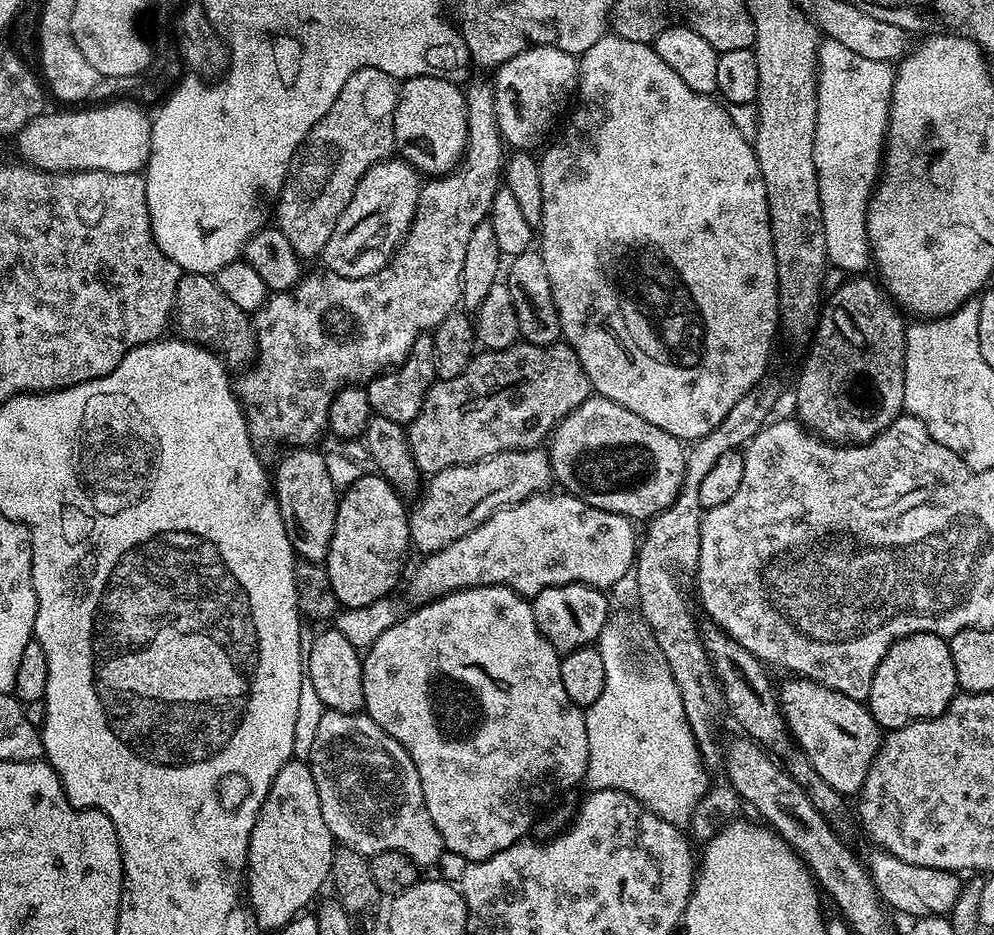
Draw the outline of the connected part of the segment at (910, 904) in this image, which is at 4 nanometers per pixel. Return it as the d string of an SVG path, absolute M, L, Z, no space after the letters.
M872 850L868 860L866 858L866 869L881 901L889 909L897 908L898 911L905 912L908 918L943 916L951 913L951 908L960 900L961 877L954 872L947 872L941 868L914 866L883 850Z

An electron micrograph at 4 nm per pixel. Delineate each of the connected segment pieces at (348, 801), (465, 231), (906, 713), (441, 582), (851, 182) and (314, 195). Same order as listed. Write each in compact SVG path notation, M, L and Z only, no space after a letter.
M326 710L322 714L318 730L314 733L310 767L314 774L314 782L318 786L322 818L326 818L326 826L337 845L349 847L365 857L379 852L401 852L417 866L432 864L440 855L445 855L444 840L438 834L424 805L422 782L418 778L418 770L410 754L363 711Z
M491 83L470 84L467 85L464 92L464 101L466 102L466 147L464 148L464 156L460 159L460 163L455 170L443 176L429 179L421 187L412 224L403 240L400 241L400 246L396 249L390 263L382 270L378 270L378 274L372 274L366 278L342 278L329 271L325 271L324 276L305 275L291 292L272 292L268 299L264 301L263 308L255 313L254 331L258 345L258 355L251 367L241 371L244 373L241 374L240 381L237 379L234 384L236 399L240 401L244 409L244 416L248 420L248 433L252 436L253 445L259 446L261 449L263 449L262 447L276 448L279 444L288 444L287 446L292 448L315 445L317 443L315 440L320 435L325 435L328 427L330 402L339 394L340 389L349 386L367 385L368 381L379 376L380 373L399 366L408 357L414 342L419 336L431 333L451 312L457 311L462 294L462 261L466 258L466 246L470 243L470 234L474 234L474 226L482 223L492 210L494 194L502 186L502 171L506 159L506 145L500 139L500 127L496 121L496 94L493 85Z
M919 632L896 640L890 650L886 650L882 662L878 662L866 703L881 729L891 730L905 728L913 720L929 720L942 715L956 695L956 671L948 640Z
M537 494L529 496L528 499L520 501L518 504L510 504L507 508L501 508L498 512L493 512L486 522L482 522L470 534L466 534L462 538L458 538L454 542L450 542L442 550L427 553L423 557L424 560L412 572L412 581L408 584L408 592L416 599L417 605L429 604L431 600L438 600L442 596L447 596L449 592L461 592L463 588L489 588L492 584L499 584L501 588L509 588L514 590L520 596L525 598L535 598L538 593L547 588L554 586L562 586L563 584L588 584L591 588L599 588L601 590L609 590L624 575L631 573L634 568L636 559L636 549L638 547L638 532L635 532L633 521L626 516L619 516L613 512L606 510L598 510L591 508L586 502L582 502L576 496L567 494L559 494L560 496L548 496L549 494Z
M825 39L821 43L818 49L818 71L816 73L816 132L814 134L814 166L816 167L816 173L818 174L818 194L820 195L820 205L822 206L822 226L824 227L824 233L826 234L826 250L828 251L827 263L832 264L836 268L841 268L842 271L848 272L844 274L856 274L859 273L860 267L863 266L864 260L866 264L866 257L869 255L870 249L868 247L868 202L872 199L873 191L878 183L878 177L882 172L882 157L884 154L884 142L888 134L888 111L892 105L892 87L896 81L896 74L893 65L887 60L875 60L874 58L862 58L862 54L854 54L854 50L849 50L848 47L842 46L842 42L834 42L833 40Z
M359 68L350 74L350 78L346 78L346 86L342 86L342 94L334 98L334 106L326 110L324 117L308 131L308 136L300 143L274 204L274 224L282 234L286 234L286 242L290 242L290 246L301 258L319 257L323 253L326 242L330 242L330 234L334 234L334 226L342 210L346 210L350 198L354 198L354 190L362 174L393 155L396 146L394 110L397 95L398 82L393 76L380 68Z

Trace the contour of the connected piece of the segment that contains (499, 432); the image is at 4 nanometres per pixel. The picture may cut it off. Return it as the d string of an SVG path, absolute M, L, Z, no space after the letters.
M517 342L503 348L497 352L491 350L484 350L479 353L481 356L473 355L468 360L461 373L449 380L437 379L430 387L426 398L422 402L422 406L418 410L418 414L412 419L412 423L407 425L406 437L407 446L410 454L416 463L416 469L421 474L435 474L453 468L459 464L477 464L479 460L487 460L490 456L496 456L499 452L514 452L517 450L527 450L539 445L551 433L552 429L560 423L564 417L569 416L570 413L579 406L582 402L586 402L592 392L592 383L588 380L586 370L582 370L582 364L578 362L578 358L574 354L574 350L569 348L567 343L557 342L555 344L547 344L545 348L537 344L529 344L527 342Z

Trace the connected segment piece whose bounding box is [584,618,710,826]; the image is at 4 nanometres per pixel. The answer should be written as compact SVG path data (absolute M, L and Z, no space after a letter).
M616 618L609 619L605 624L598 647L602 654L602 666L606 666L606 684L602 686L602 694L598 694L598 699L584 714L588 739L587 787L592 790L605 788L625 792L652 812L657 812L666 822L677 826L687 825L698 802L709 791L710 784L704 773L706 765L700 749L686 722L686 712L682 710L678 686L667 667L659 663L636 664L635 658L631 656L632 644L628 641L628 632Z

